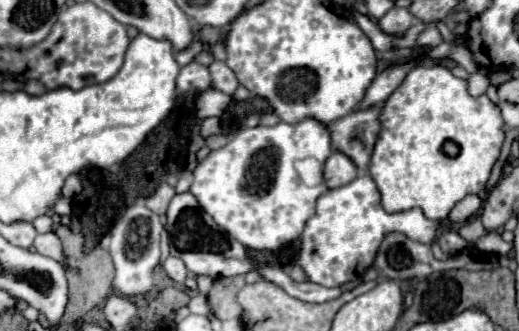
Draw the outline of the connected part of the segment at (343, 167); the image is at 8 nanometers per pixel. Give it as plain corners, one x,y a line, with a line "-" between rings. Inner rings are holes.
334,152
328,156
328,160
324,164
324,178
326,178
328,188
344,186
344,184
352,182
352,178
356,178
356,176
358,176
358,168
346,154

